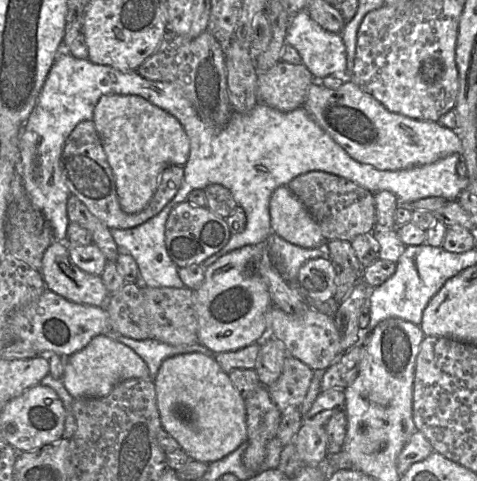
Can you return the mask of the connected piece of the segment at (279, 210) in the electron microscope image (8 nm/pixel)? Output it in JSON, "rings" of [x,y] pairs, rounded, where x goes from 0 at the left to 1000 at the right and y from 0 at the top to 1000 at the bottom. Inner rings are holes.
{"rings":[[[604,387],[574,395],[564,424],[570,484],[644,518],[681,511],[671,470]]]}

